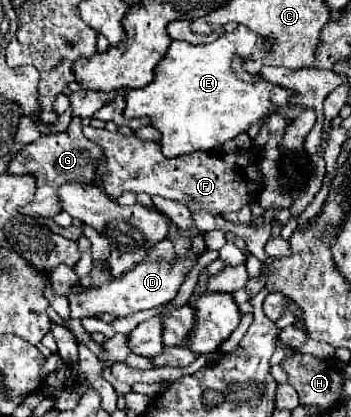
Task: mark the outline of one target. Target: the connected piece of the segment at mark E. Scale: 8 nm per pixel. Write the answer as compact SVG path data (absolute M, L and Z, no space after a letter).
M238 26L234 32L222 34L216 42L194 46L186 42L172 42L168 48L168 54L160 60L160 64L154 68L154 82L150 82L144 88L128 90L126 92L126 110L124 116L150 116L152 126L162 132L162 152L166 158L176 158L182 154L192 154L196 150L212 150L216 144L224 144L226 140L236 138L242 132L248 132L250 126L258 124L262 126L268 116L276 114L280 106L288 106L298 92L290 88L282 88L276 84L270 84L268 80L258 78L256 82L244 82L232 72L234 60L248 62L250 60L262 60L270 54L268 48L274 46L272 38L262 38L256 32L250 32L246 26Z

